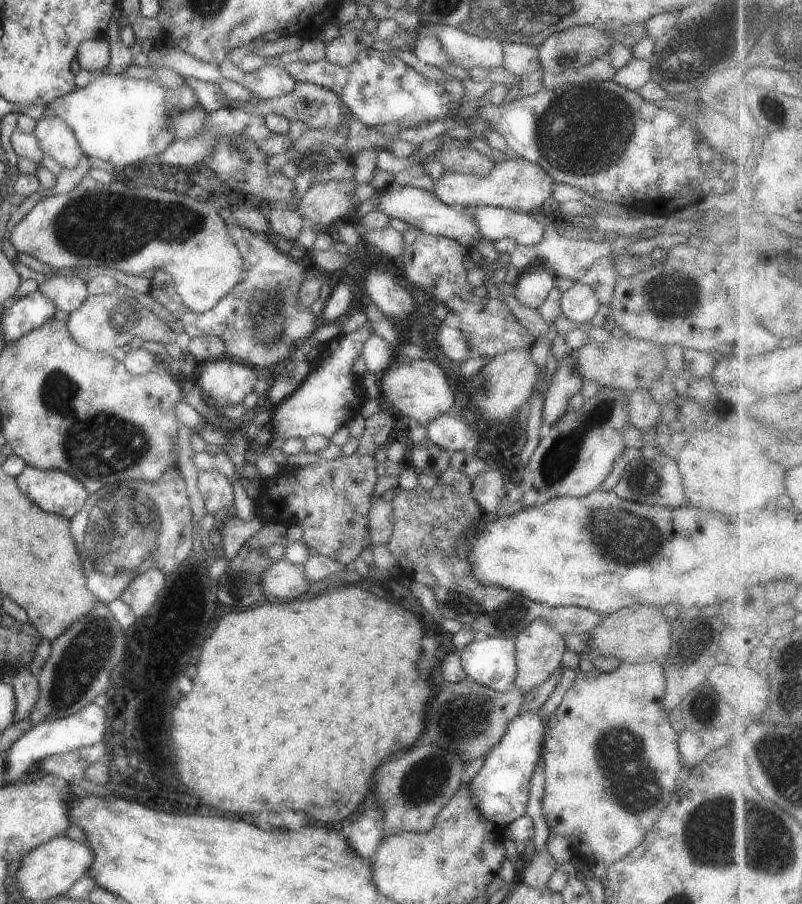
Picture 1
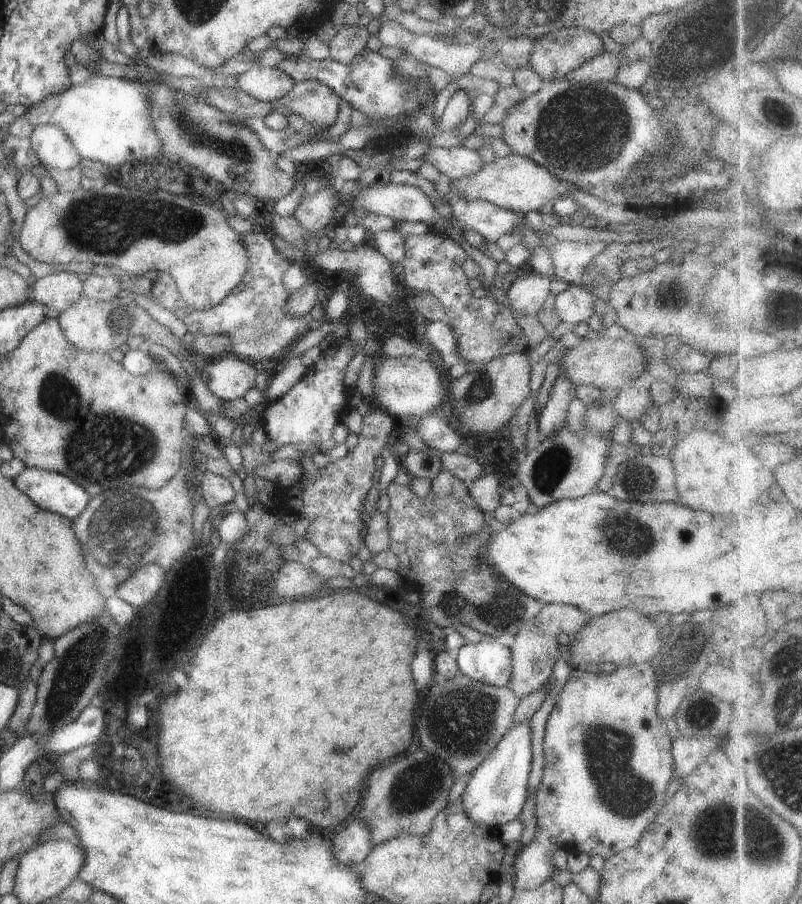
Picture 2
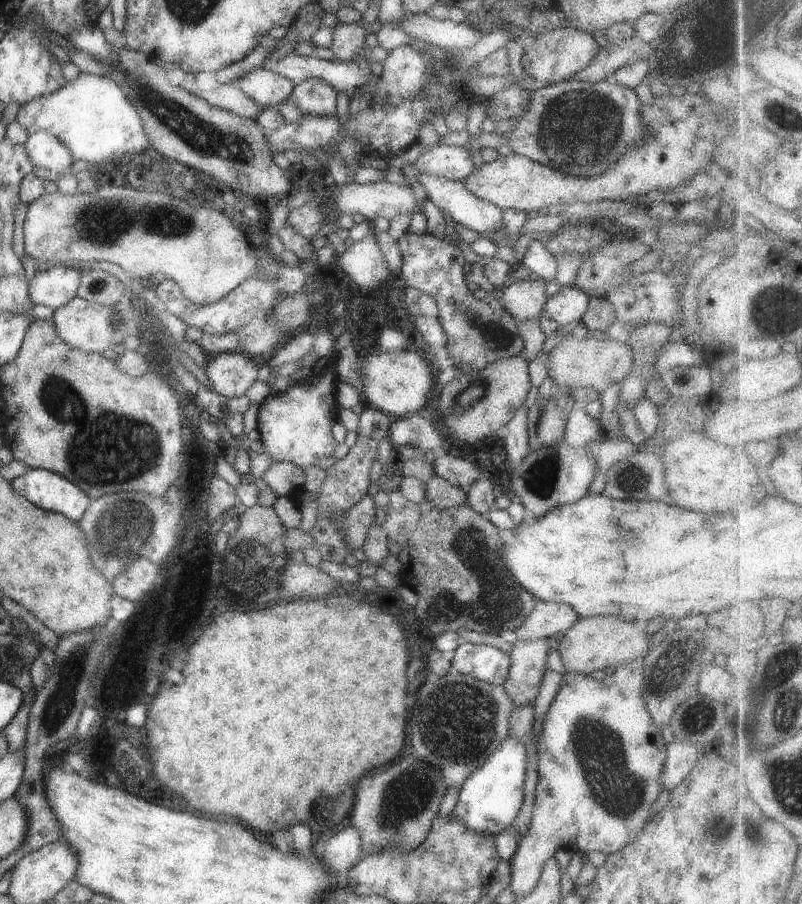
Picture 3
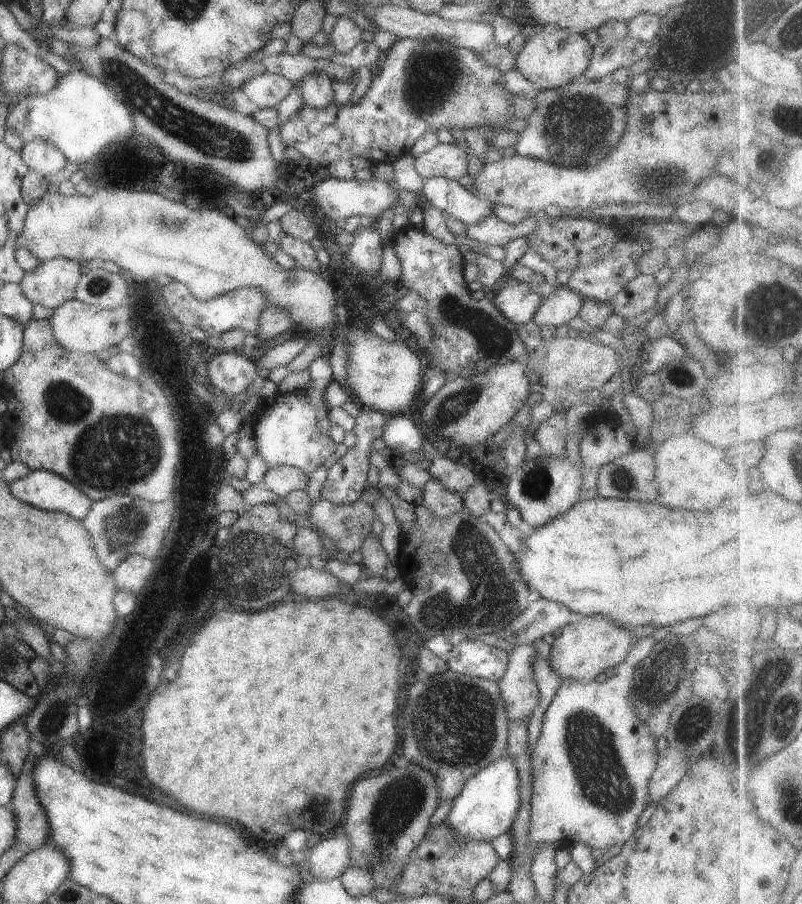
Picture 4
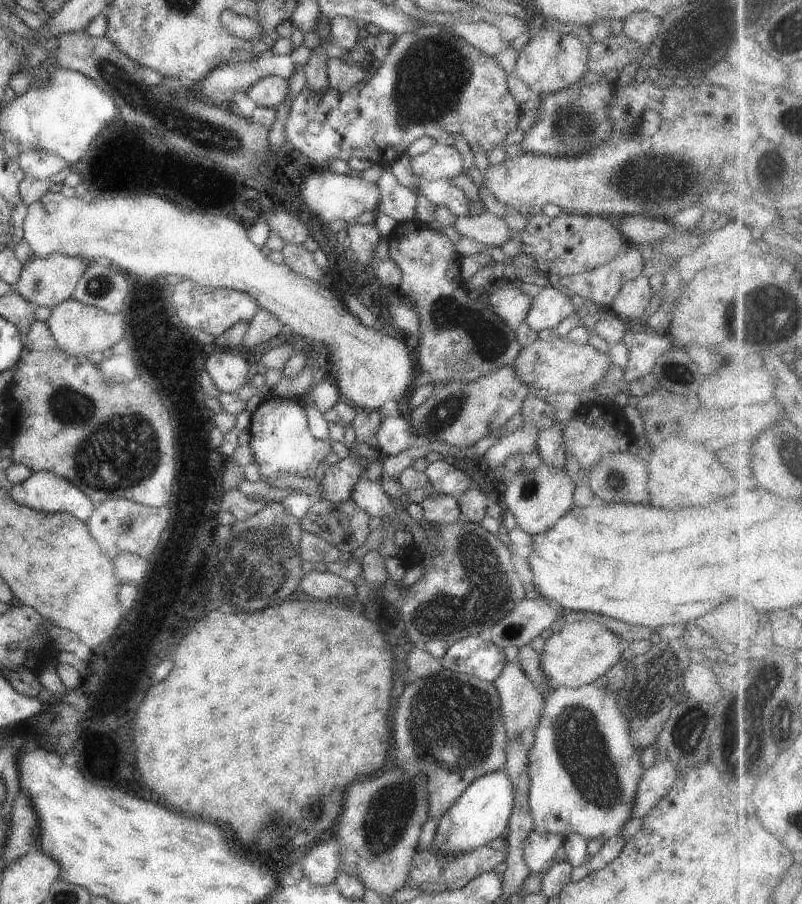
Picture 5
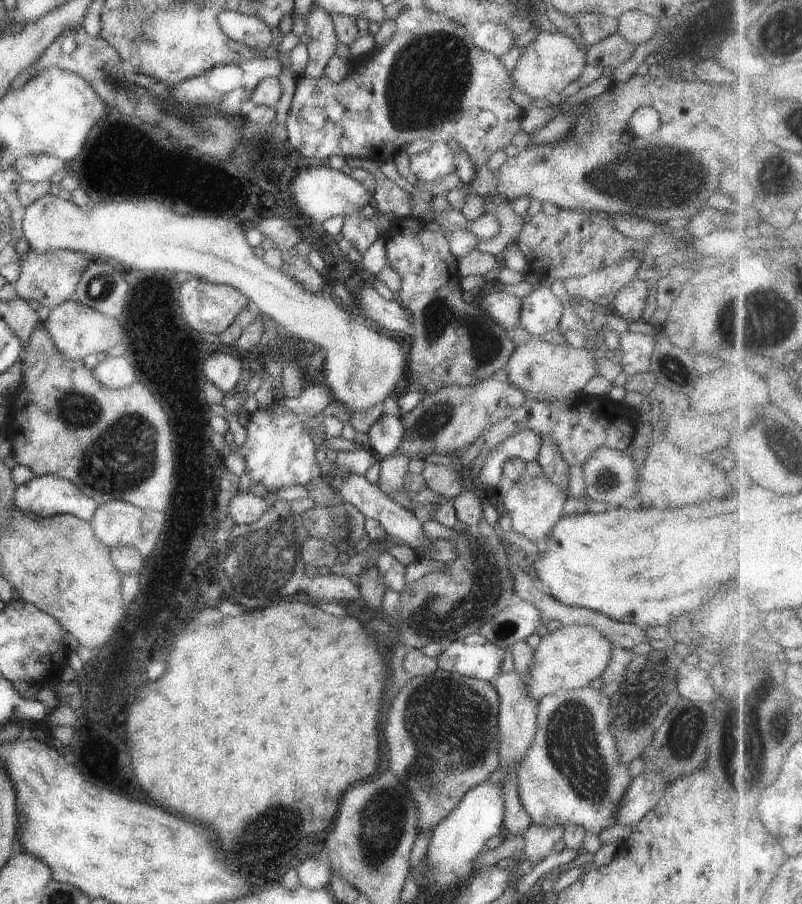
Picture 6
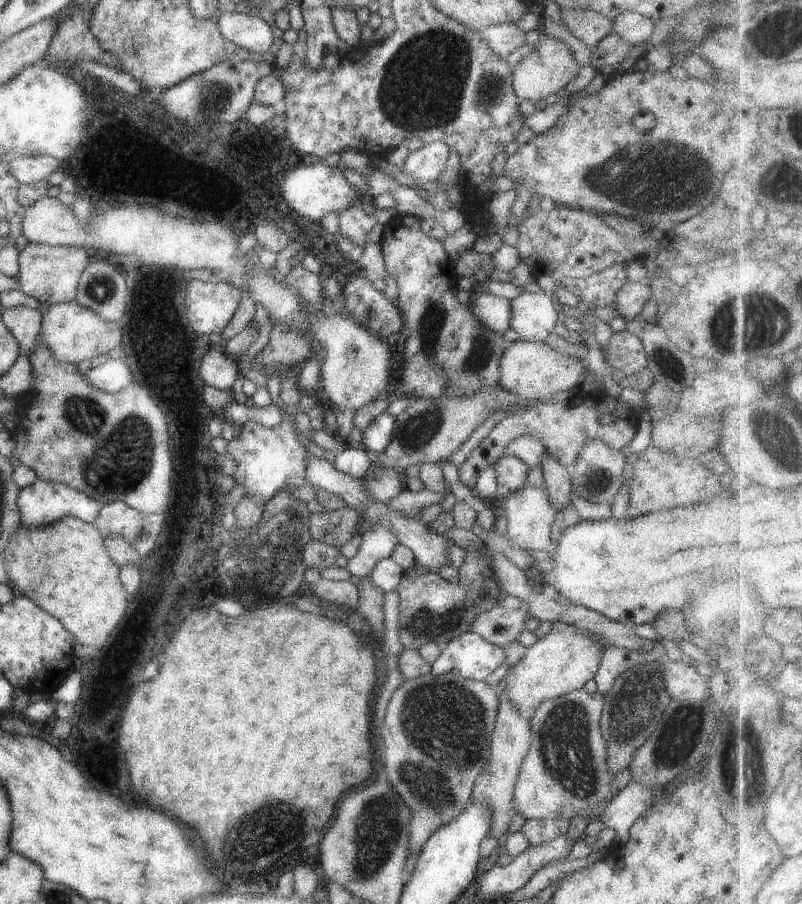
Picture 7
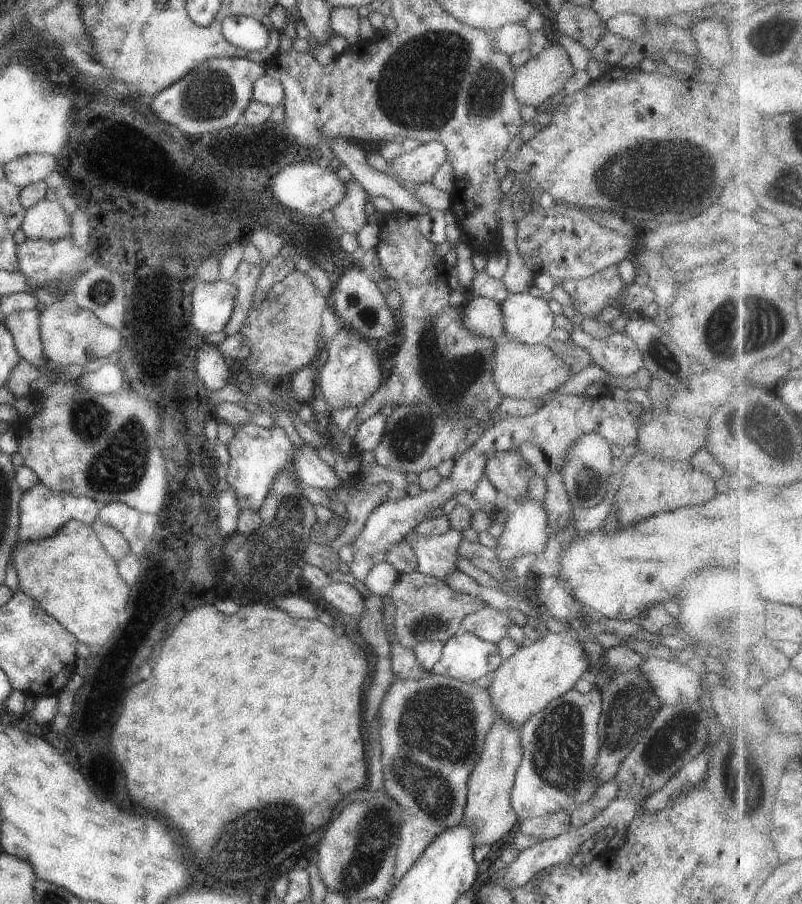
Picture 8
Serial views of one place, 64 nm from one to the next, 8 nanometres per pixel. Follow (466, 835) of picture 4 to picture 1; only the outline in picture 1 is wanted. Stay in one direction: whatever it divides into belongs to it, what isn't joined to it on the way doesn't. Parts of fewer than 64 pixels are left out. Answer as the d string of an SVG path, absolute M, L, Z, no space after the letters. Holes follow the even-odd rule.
M539 710L518 715L511 720L502 740L493 746L493 750L487 754L483 767L467 785L477 814L498 826L505 827L513 820L527 814L530 778L540 760L544 731L547 727L547 720L541 723L538 713Z

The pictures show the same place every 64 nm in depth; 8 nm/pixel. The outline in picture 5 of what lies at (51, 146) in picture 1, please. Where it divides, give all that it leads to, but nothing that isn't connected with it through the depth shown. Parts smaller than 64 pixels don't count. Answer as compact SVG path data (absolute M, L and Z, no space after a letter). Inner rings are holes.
M37 149L25 151L18 162L26 175L36 179L48 179L68 165L64 159Z

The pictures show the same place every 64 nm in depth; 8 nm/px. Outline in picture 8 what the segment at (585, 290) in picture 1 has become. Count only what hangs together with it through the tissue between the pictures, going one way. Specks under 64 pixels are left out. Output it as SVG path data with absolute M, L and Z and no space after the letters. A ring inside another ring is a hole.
M527 291L510 293L499 305L506 341L525 345L548 342L557 325L557 311L547 296L532 297Z

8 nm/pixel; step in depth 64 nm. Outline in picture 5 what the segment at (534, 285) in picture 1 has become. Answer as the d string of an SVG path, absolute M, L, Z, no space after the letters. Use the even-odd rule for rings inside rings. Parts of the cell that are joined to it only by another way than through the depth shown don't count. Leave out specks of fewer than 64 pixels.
M519 282L510 284L508 289L499 289L488 296L487 305L513 330L525 322L532 302L530 295L519 289Z

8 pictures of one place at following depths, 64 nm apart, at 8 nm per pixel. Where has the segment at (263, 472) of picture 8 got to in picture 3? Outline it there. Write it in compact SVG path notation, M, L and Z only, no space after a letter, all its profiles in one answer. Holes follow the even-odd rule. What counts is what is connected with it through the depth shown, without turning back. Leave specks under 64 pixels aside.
M333 362L327 373L312 374L304 383L296 383L285 391L268 395L259 404L257 430L266 455L272 463L292 463L300 468L316 466L320 460L333 456L338 443L331 433L340 406L334 398L339 380L333 372Z

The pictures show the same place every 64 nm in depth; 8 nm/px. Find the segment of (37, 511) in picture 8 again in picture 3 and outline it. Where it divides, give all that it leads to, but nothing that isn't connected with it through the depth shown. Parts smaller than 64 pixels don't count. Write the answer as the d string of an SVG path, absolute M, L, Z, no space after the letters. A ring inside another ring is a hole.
M28 468L24 476L12 479L11 485L38 508L63 514L77 523L92 501L76 484L46 469Z

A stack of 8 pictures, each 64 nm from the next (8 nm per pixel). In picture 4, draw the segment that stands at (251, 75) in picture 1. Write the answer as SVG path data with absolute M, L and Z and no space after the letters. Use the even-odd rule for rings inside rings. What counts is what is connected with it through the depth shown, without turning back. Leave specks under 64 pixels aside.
M264 73L251 78L241 86L258 109L271 109L282 102L293 87L293 82L287 78Z

